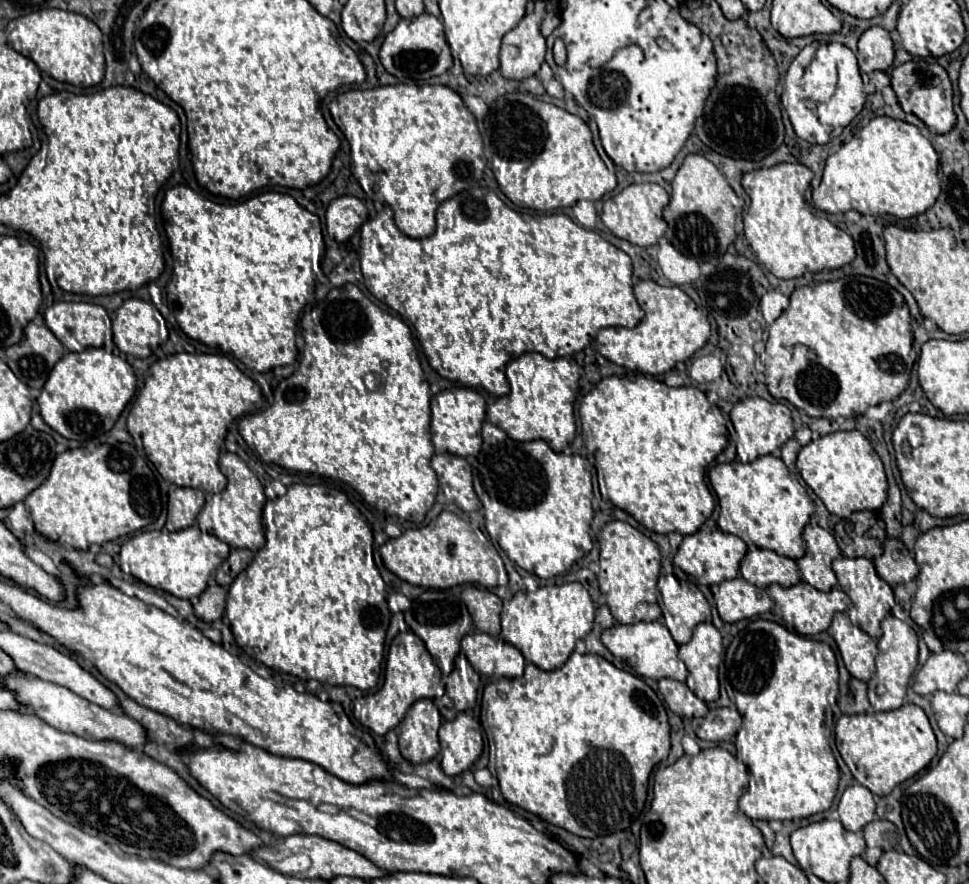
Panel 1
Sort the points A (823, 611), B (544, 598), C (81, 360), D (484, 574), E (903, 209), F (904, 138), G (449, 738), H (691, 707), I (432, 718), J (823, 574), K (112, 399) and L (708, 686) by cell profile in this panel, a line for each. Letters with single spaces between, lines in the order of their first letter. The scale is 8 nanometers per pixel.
A
B
C K
D
E F
G
H
I
J
L

